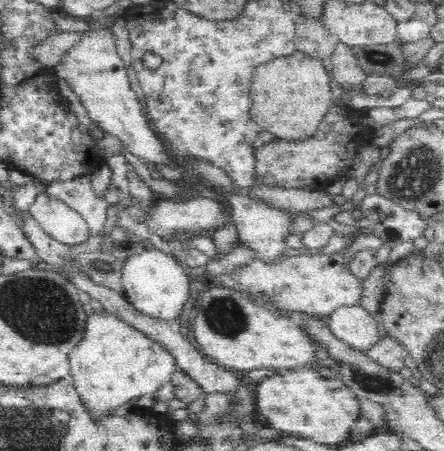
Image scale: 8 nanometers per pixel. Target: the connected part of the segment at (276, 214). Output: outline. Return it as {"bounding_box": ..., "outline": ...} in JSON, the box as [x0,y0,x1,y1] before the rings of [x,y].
{"bounding_box":[230,195,289,259],"outline":[[[233,195],[230,198],[232,213],[231,217],[237,224],[238,239],[245,243],[246,246],[252,248],[256,253],[254,256],[265,257],[265,259],[279,259],[284,250],[284,239],[289,235],[289,222],[287,212],[279,209],[271,209],[267,205],[261,205],[249,197],[239,197]]]}

